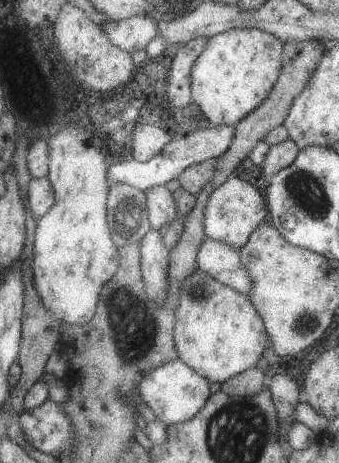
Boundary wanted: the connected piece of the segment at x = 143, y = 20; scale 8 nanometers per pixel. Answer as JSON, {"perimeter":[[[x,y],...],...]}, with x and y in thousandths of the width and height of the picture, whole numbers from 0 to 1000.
{"perimeter":[[[378,37],[292,54],[322,89],[375,114],[419,108],[463,73],[460,50],[437,37]]]}

